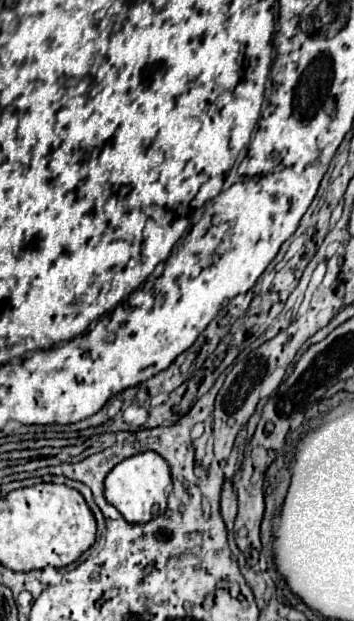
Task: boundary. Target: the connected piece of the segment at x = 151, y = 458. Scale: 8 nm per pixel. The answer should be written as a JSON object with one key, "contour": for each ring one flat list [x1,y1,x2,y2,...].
{"contour":[[142,452,136,456,130,456,126,460,122,460,118,466,114,466,110,470,110,474,104,480,104,496,106,500,118,508,118,512,132,524,144,524,148,520,152,520,158,512,160,506,166,508,166,500,168,494,172,490,172,482,170,482,170,468,166,464,166,460,156,454,156,452]]}

